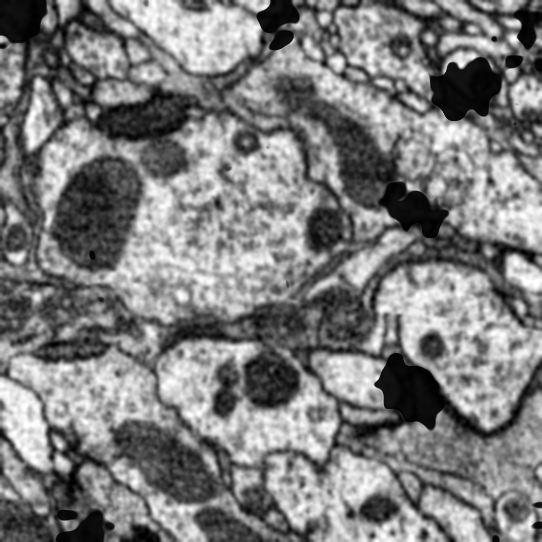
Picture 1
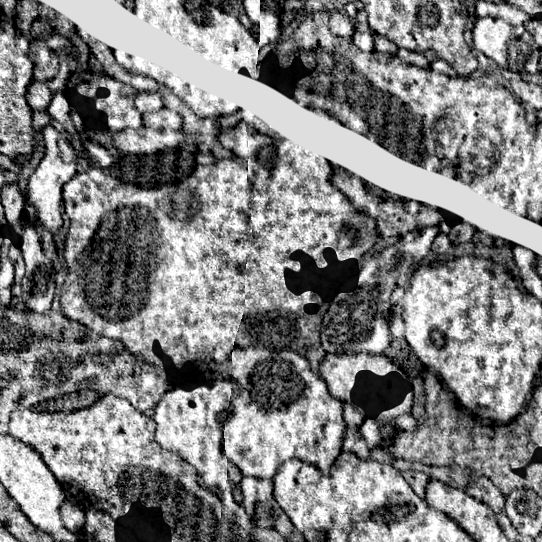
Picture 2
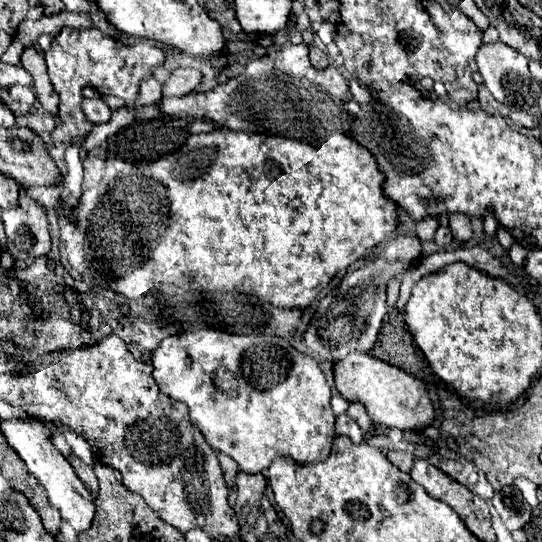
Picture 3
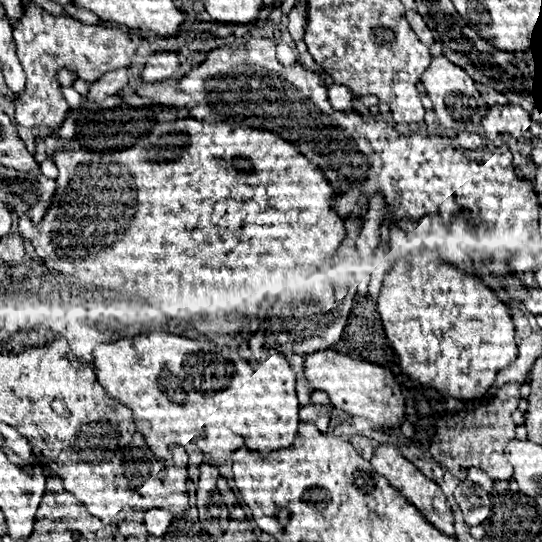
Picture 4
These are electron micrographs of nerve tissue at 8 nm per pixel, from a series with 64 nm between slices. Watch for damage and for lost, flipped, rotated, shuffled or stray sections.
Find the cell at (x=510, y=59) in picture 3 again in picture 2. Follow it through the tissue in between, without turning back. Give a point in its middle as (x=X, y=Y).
(x=511, y=47)

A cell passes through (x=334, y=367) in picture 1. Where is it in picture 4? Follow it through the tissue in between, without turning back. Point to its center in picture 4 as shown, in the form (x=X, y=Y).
(x=356, y=386)

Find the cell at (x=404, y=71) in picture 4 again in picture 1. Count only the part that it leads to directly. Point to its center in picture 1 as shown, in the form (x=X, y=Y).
(x=384, y=41)

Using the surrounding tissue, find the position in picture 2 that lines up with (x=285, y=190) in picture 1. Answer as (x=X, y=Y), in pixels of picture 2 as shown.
(x=303, y=199)

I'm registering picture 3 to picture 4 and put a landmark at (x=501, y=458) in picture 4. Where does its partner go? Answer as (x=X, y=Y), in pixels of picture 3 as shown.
(x=537, y=462)

